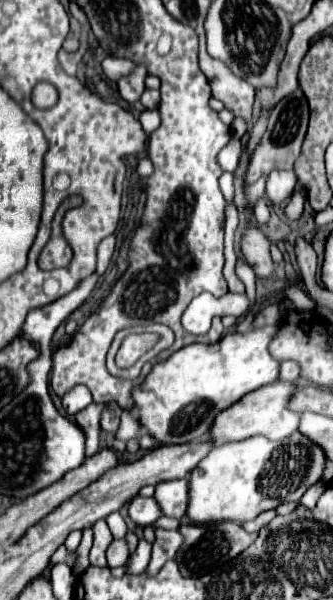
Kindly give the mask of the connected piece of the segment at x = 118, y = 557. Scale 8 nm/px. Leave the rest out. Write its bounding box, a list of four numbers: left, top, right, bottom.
[107,540,129,568]

